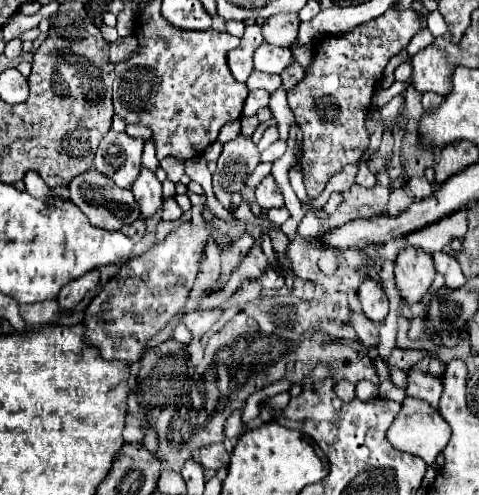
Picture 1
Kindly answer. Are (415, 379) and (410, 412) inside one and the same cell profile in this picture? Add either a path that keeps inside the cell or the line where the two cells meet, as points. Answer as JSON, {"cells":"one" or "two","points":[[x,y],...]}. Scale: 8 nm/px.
{"cells":"two","points":[[407,397],[412,397],[415,399],[426,401],[430,406],[433,406],[435,409],[438,409]]}

